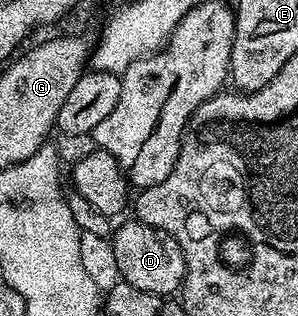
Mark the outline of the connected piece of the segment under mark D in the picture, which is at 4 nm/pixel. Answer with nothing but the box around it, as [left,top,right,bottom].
[110,219,184,299]

